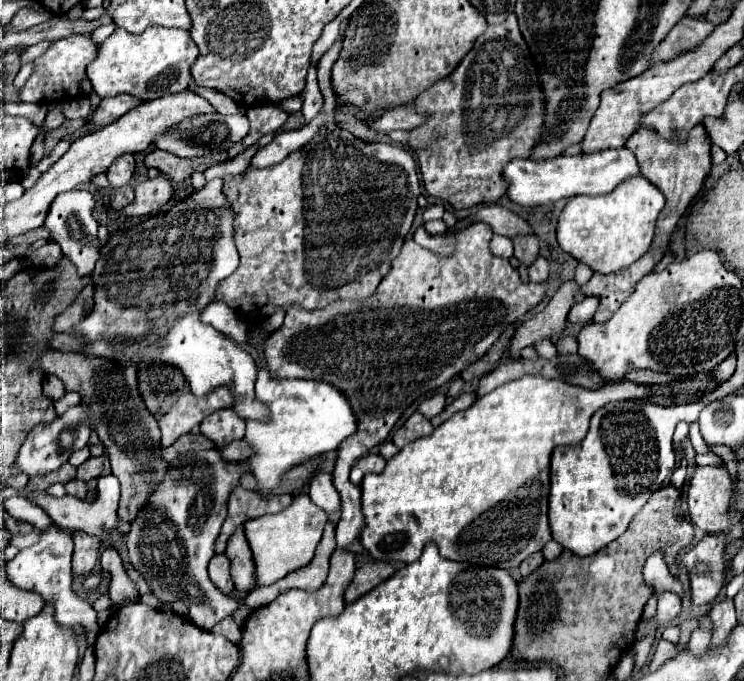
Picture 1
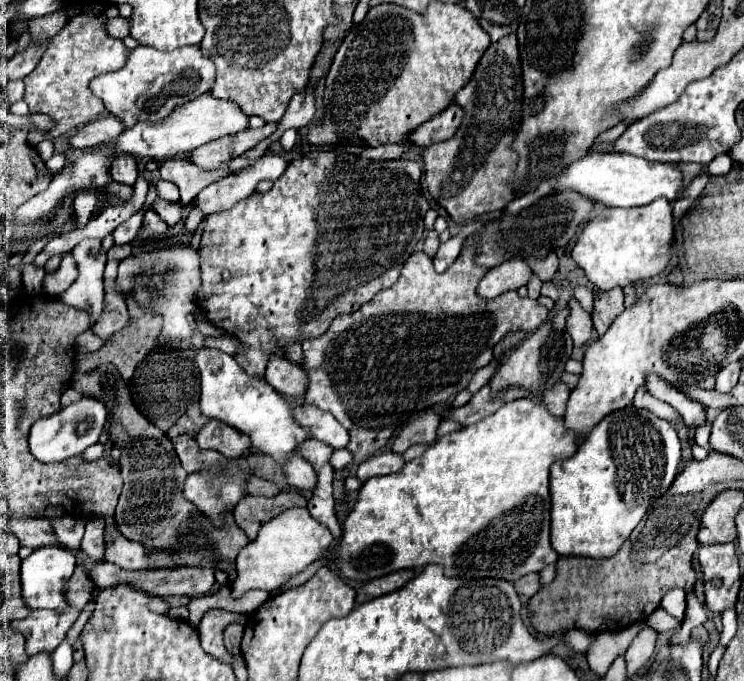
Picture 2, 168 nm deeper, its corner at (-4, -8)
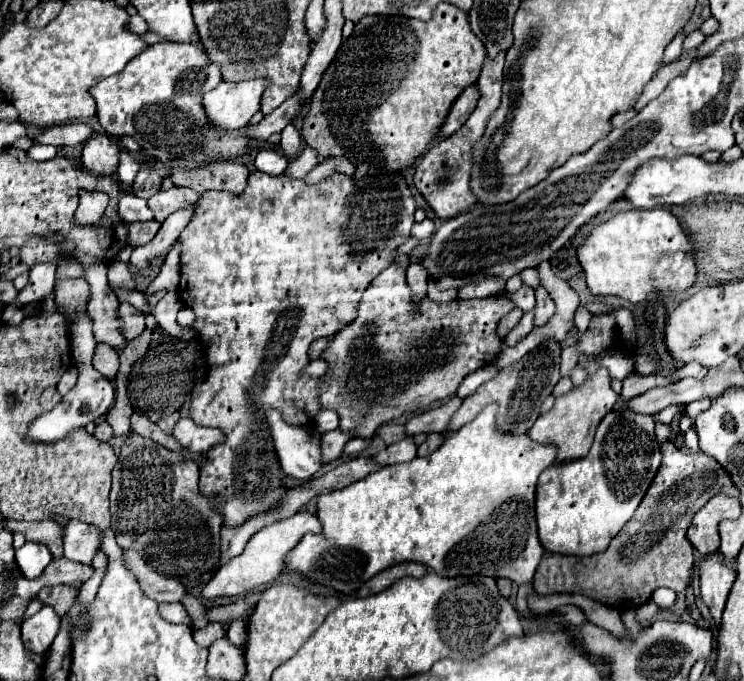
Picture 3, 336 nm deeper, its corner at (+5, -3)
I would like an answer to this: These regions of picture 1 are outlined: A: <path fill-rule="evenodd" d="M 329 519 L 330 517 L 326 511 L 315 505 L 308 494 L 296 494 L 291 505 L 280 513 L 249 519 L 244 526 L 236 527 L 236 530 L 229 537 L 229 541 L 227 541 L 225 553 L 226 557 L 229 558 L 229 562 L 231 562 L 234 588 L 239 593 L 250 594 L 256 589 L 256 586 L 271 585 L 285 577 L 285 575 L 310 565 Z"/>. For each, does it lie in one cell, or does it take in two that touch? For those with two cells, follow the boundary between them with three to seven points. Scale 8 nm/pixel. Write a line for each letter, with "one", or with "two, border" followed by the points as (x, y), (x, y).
A: two, border (244, 526), (243, 532), (255, 565), (256, 585)

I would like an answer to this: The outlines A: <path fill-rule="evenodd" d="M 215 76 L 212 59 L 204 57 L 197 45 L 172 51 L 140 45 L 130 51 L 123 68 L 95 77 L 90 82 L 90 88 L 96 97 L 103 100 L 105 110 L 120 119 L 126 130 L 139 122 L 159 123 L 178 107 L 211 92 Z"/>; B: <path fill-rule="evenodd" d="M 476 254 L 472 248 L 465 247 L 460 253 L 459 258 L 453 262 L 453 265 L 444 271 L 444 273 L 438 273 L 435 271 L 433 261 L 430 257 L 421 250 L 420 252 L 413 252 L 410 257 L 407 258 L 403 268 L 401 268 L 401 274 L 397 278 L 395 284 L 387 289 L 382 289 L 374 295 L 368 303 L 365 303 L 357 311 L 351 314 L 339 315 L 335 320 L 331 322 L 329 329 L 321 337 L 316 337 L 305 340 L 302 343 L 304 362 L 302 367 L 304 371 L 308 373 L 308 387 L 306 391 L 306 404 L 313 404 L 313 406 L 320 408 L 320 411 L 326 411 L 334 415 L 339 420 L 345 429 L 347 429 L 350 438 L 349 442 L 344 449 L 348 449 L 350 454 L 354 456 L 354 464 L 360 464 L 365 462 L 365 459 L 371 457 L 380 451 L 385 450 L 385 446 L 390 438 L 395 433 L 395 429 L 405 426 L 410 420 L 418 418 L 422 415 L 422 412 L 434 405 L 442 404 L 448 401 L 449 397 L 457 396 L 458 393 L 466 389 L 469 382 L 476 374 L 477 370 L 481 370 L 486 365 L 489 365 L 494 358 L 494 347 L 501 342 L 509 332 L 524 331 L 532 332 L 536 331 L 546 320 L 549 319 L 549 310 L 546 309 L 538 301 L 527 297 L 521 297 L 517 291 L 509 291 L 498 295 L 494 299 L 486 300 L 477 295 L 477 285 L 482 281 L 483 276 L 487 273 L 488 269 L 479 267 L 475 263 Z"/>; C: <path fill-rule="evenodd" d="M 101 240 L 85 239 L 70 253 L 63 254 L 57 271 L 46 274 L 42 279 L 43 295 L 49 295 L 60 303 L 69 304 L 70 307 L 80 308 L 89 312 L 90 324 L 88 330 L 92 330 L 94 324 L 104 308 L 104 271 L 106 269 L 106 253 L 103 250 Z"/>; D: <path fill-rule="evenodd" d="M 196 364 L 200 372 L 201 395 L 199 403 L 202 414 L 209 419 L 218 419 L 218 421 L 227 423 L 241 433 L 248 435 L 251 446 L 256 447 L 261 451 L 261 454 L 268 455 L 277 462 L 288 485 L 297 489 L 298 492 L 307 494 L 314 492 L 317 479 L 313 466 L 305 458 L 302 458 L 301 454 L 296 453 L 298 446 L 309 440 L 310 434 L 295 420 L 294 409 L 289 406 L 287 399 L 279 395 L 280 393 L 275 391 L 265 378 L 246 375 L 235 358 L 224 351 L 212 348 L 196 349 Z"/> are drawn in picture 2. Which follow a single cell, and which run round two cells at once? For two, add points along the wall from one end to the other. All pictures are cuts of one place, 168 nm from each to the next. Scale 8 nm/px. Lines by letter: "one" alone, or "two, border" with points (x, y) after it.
A: one
B: one
C: two, border (70, 253), (77, 266), (77, 276), (66, 289), (52, 296)
D: one

